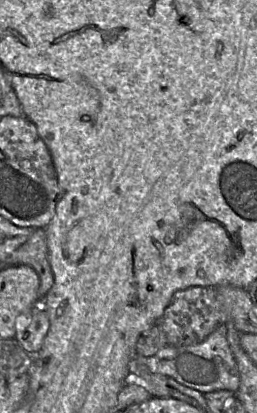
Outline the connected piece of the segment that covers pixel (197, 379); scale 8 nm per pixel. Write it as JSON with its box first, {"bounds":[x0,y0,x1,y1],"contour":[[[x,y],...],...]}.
{"bounds":[143,323,240,393],"contour":[[[222,323],[201,343],[181,347],[166,346],[143,360],[152,373],[169,376],[201,393],[215,390],[235,393],[240,386],[238,366],[227,340],[227,328]]]}

